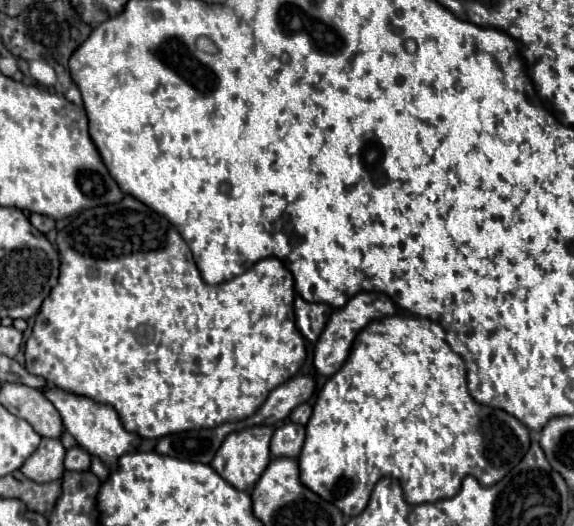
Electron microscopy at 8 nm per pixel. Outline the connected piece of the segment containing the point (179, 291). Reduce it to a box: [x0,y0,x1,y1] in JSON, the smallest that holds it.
[26,196,306,438]

